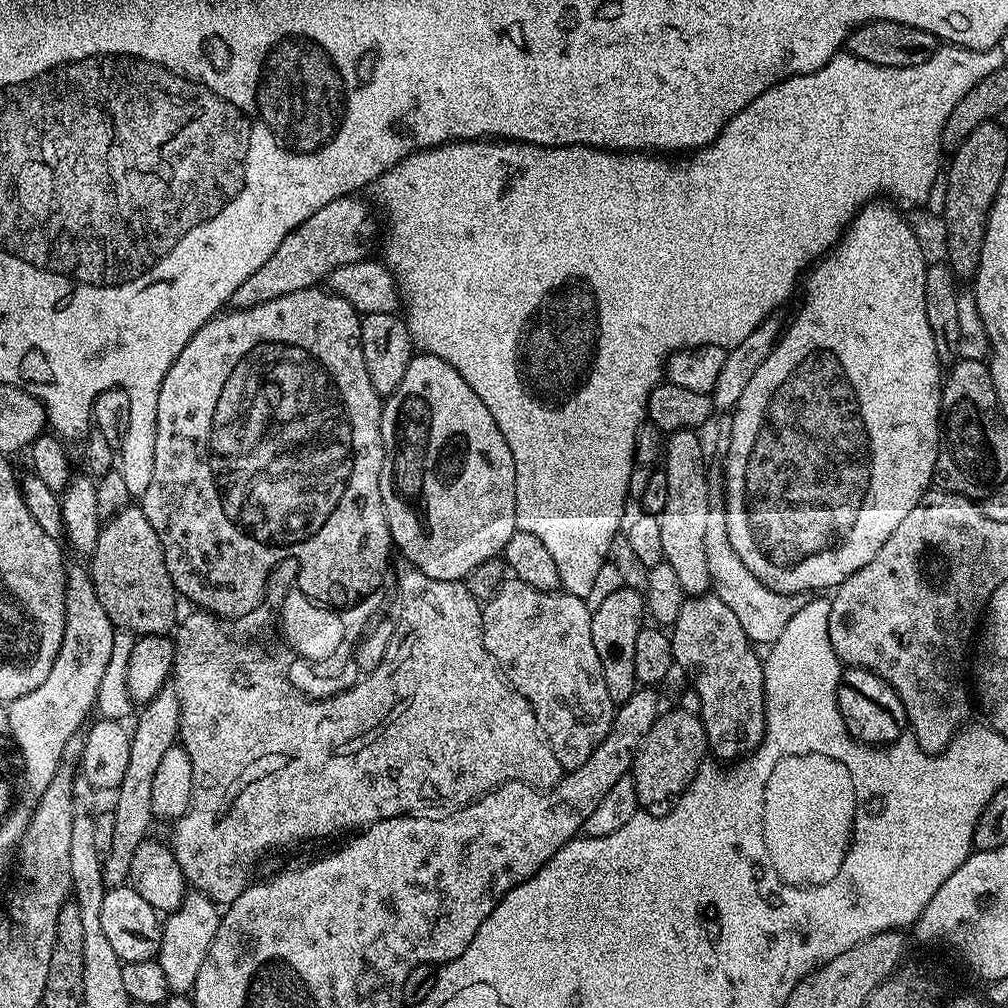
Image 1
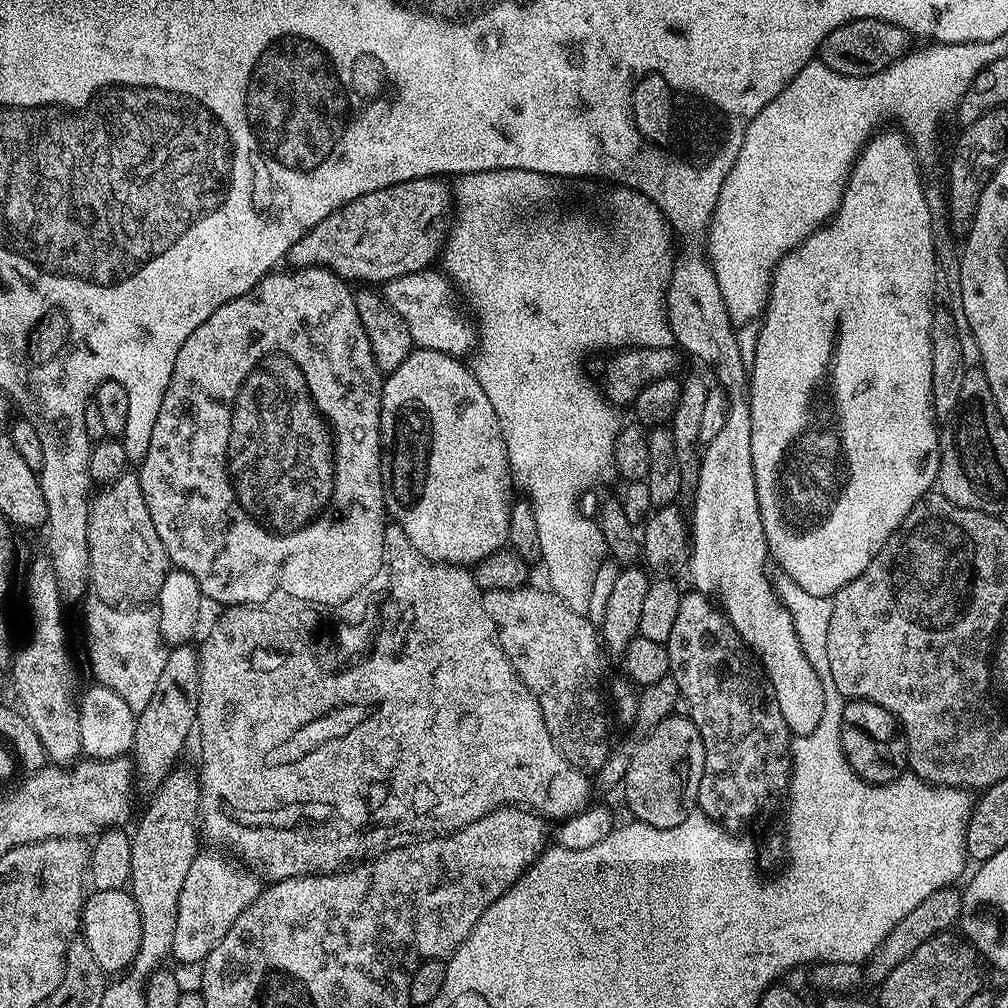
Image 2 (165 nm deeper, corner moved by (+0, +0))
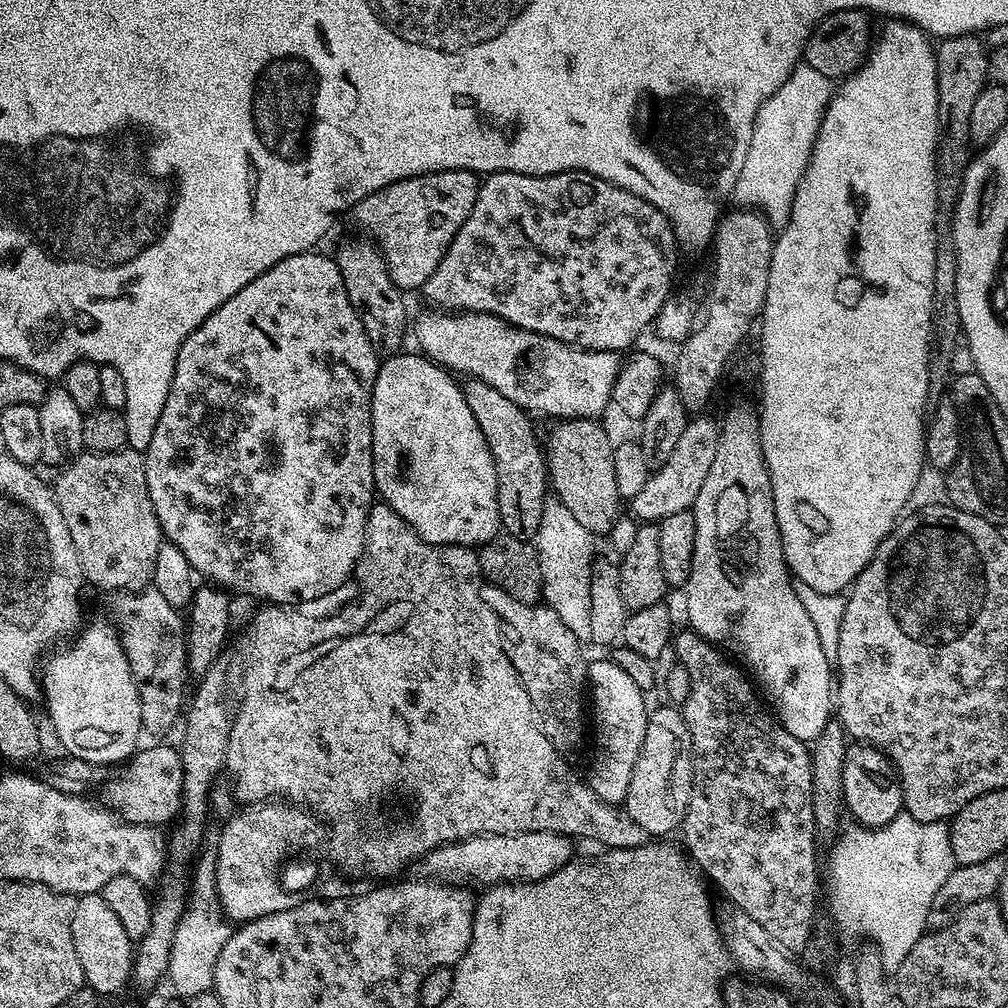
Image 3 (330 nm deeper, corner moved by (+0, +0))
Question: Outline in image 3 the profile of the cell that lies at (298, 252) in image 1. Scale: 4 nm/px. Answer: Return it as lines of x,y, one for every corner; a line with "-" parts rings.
458,170
457,172
427,172
425,176
411,176
405,180
394,182
385,188
374,190
366,198
356,203
354,215
356,224
361,228
363,235
379,248
388,264
388,273
393,282
402,290
408,288
423,289
424,283
438,270
438,262
452,245
454,234
466,222
470,210
474,210
476,195
480,189
480,180
477,173

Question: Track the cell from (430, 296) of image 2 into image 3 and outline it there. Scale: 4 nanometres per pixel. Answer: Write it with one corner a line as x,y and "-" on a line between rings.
436,310
424,312
414,320
414,336
420,343
419,351
428,359
453,373
468,372
469,377
494,386
510,402
514,402
525,412
537,414
545,412
552,418
596,418
604,407
612,404
614,382
622,367
622,356
619,351
585,350
570,344
563,344
549,336
540,336
525,328
514,328
500,316
491,316
485,312
467,310

